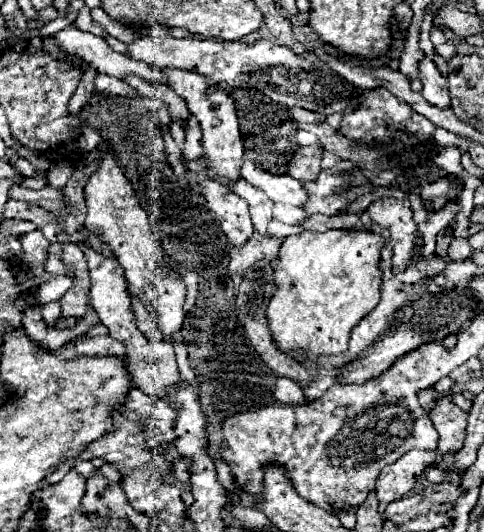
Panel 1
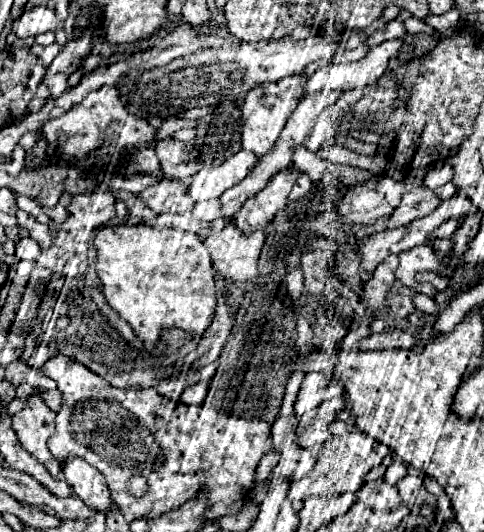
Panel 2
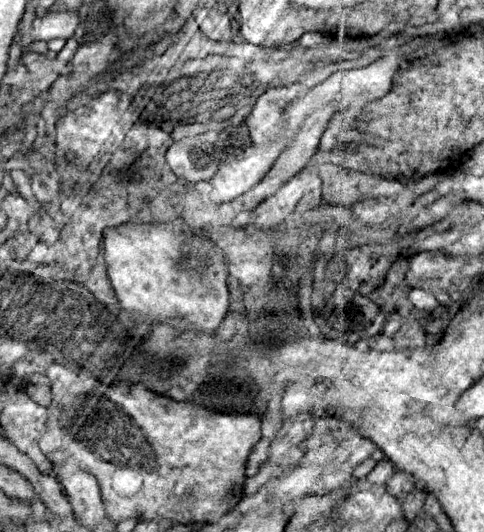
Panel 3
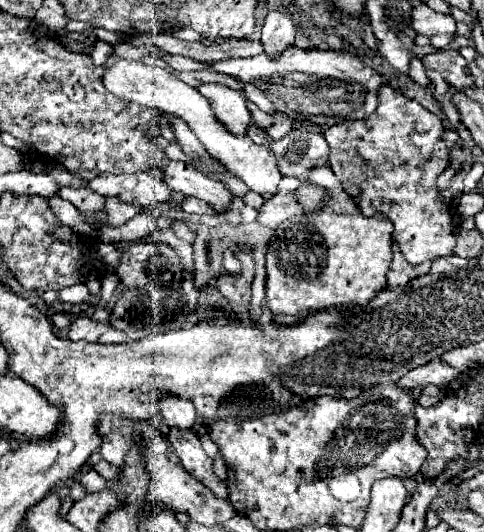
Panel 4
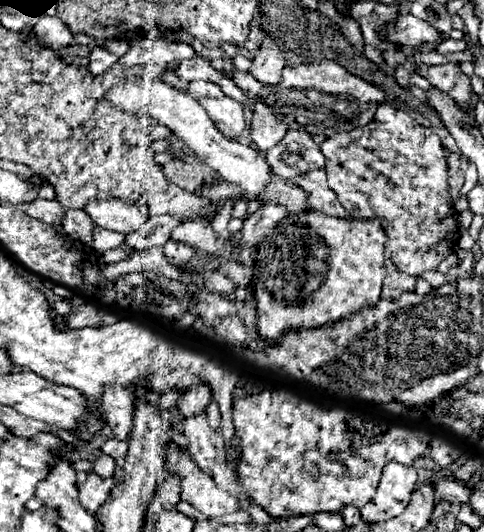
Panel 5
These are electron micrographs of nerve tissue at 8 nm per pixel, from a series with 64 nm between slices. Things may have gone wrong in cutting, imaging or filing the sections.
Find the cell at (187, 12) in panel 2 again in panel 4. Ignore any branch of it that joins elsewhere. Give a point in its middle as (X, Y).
(279, 31)

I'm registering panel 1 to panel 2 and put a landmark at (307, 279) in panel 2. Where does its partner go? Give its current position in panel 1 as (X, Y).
(176, 279)

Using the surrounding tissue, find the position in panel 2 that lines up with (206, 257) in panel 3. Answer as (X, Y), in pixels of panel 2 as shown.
(195, 252)

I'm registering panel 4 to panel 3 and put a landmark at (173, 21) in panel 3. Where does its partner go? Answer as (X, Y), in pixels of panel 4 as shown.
(321, 16)

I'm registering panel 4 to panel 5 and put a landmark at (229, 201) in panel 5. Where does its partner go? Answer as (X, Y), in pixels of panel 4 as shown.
(236, 188)

